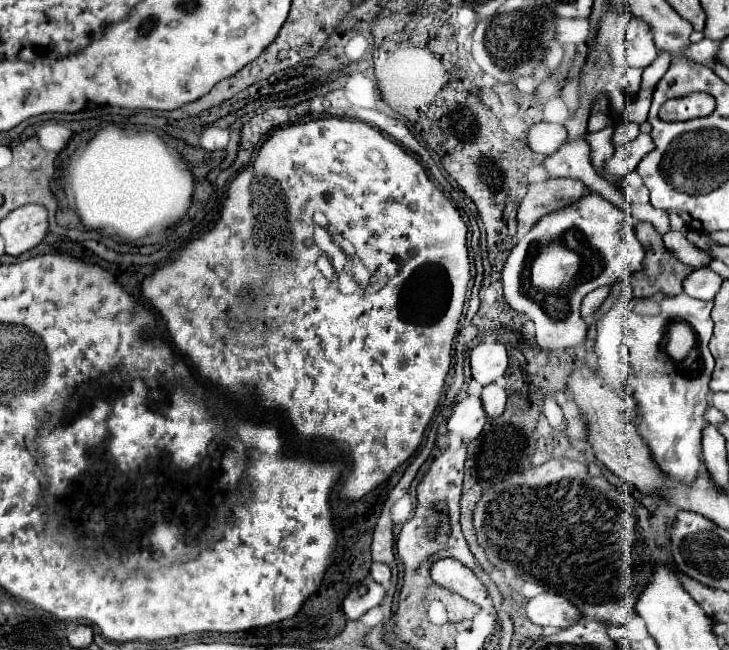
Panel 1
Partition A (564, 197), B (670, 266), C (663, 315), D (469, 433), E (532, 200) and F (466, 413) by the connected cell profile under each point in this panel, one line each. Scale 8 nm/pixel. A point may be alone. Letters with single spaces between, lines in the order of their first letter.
A E
B
C
D F

